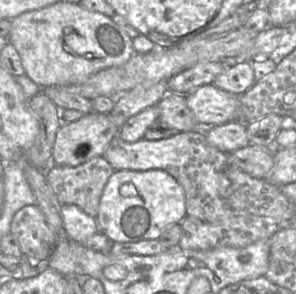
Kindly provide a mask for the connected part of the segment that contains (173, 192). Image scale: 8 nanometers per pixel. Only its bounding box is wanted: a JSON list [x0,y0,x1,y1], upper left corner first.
[96,170,186,242]

